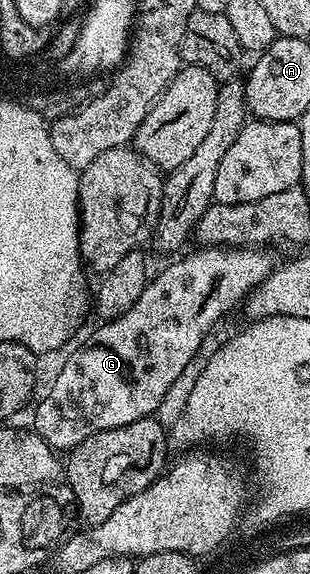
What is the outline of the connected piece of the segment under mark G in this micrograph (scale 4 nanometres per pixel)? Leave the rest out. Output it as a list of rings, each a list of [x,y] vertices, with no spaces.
[[[197,247],[197,250],[195,250],[194,253],[189,253],[189,254],[188,253],[189,252],[186,252],[184,255],[181,255],[181,256],[186,255],[186,257],[178,256],[176,259],[173,259],[173,260],[178,259],[178,261],[171,262],[170,265],[167,266],[166,269],[163,270],[162,273],[158,275],[158,277],[156,274],[156,276],[154,276],[152,279],[149,280],[149,282],[145,285],[145,290],[143,291],[143,295],[139,295],[139,299],[136,301],[134,305],[132,305],[131,311],[127,311],[123,315],[119,315],[118,317],[116,317],[114,321],[105,321],[104,323],[101,323],[101,326],[99,326],[98,329],[95,330],[94,333],[91,334],[90,337],[86,339],[85,345],[79,346],[78,349],[75,350],[74,353],[71,354],[70,357],[67,358],[66,361],[62,363],[61,370],[58,371],[57,378],[54,379],[53,386],[51,386],[49,389],[49,394],[47,394],[46,397],[43,398],[42,401],[38,403],[37,410],[35,410],[33,413],[33,425],[35,428],[37,428],[34,429],[36,436],[43,438],[46,441],[46,443],[48,443],[49,446],[52,447],[53,450],[55,451],[71,450],[74,447],[76,447],[79,443],[83,443],[83,439],[87,439],[87,435],[95,435],[99,431],[107,431],[111,427],[127,427],[127,423],[135,423],[135,419],[143,419],[144,417],[154,416],[154,414],[158,412],[156,409],[159,408],[160,405],[164,403],[165,396],[167,396],[168,393],[172,391],[173,384],[175,384],[176,381],[179,380],[180,377],[184,375],[185,368],[187,368],[188,365],[192,363],[193,356],[195,356],[196,353],[200,351],[201,344],[203,344],[205,341],[205,336],[207,336],[208,333],[211,332],[212,329],[215,328],[216,325],[220,323],[221,317],[227,316],[228,313],[231,312],[232,309],[236,307],[236,305],[238,308],[238,306],[240,306],[242,302],[244,302],[245,298],[248,297],[249,292],[252,291],[256,287],[256,285],[258,285],[259,283],[263,283],[263,279],[267,279],[268,277],[270,277],[273,274],[273,270],[275,268],[275,260],[273,261],[272,255],[269,254],[272,252],[270,252],[270,250],[265,247]]]

